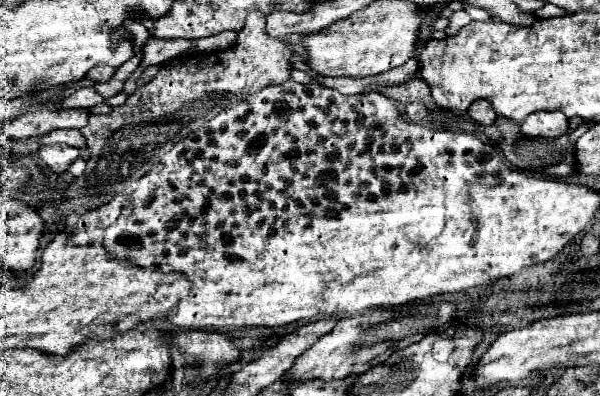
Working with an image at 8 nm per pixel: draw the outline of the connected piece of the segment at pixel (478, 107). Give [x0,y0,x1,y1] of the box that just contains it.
[467,99,497,125]

